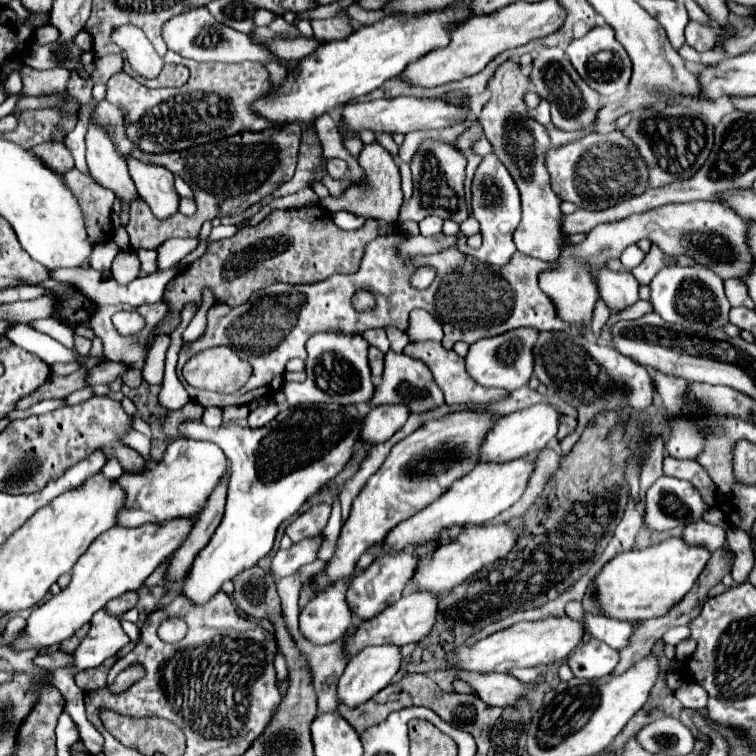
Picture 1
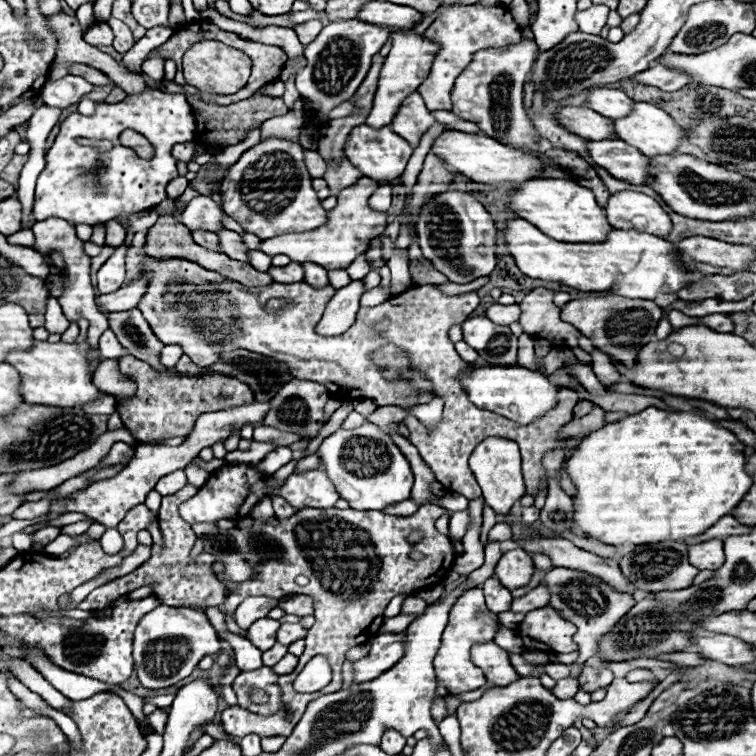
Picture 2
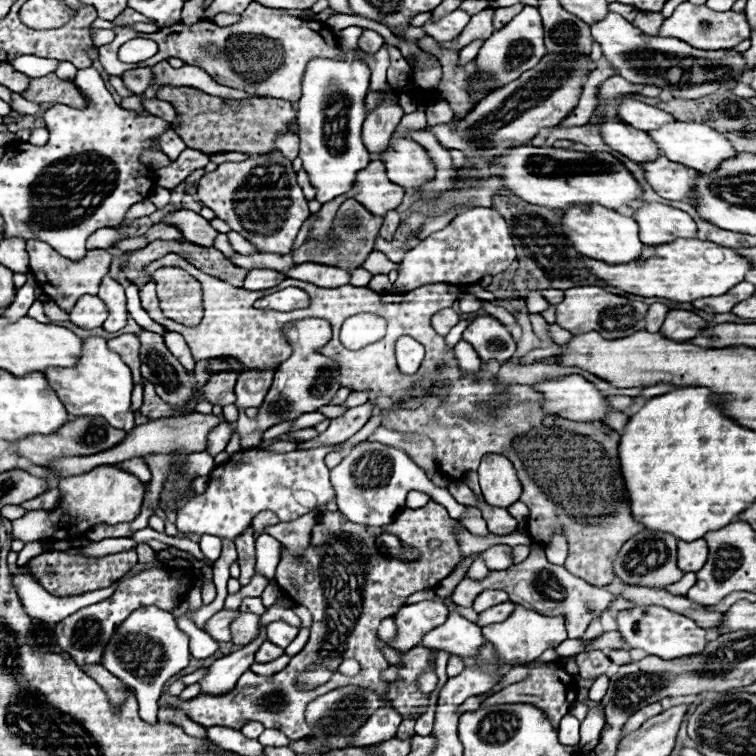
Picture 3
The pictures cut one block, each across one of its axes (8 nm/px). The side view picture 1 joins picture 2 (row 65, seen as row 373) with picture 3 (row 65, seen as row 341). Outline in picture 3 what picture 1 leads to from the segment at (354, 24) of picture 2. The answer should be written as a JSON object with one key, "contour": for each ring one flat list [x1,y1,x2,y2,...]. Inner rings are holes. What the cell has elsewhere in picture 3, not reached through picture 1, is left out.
{"contour":[[348,26,338,32,340,38,340,50,346,54,346,60,328,60,328,58,316,58,308,64,304,80,302,80,302,98,298,100,298,132,300,136,300,158,302,166,310,176,310,184,316,188,316,200,326,204,332,198,348,192,352,188,354,176,358,170,368,166,368,150,362,144,362,122,366,118,366,108,364,108,364,98,368,94,368,84,370,84,370,70,364,62,360,62,350,50,358,48,358,38,362,34,362,28,358,26]]}

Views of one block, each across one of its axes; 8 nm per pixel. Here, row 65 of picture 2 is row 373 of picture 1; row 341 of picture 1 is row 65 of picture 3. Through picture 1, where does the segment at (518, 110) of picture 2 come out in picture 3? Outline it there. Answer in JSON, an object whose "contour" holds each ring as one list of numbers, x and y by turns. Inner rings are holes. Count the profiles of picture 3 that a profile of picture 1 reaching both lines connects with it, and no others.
{"contour":[[524,6,524,10,520,14,516,14,504,28,496,30,480,48,476,62,480,66,482,74,490,74,494,78,488,78,484,82,478,82,474,86,468,88,468,92,476,92,476,90,484,90,484,88,502,88,504,84,516,80,524,70,530,70,532,66,536,66,540,62,540,58,544,58,546,48,544,48,544,26,542,26,542,18,540,12,534,6]]}

